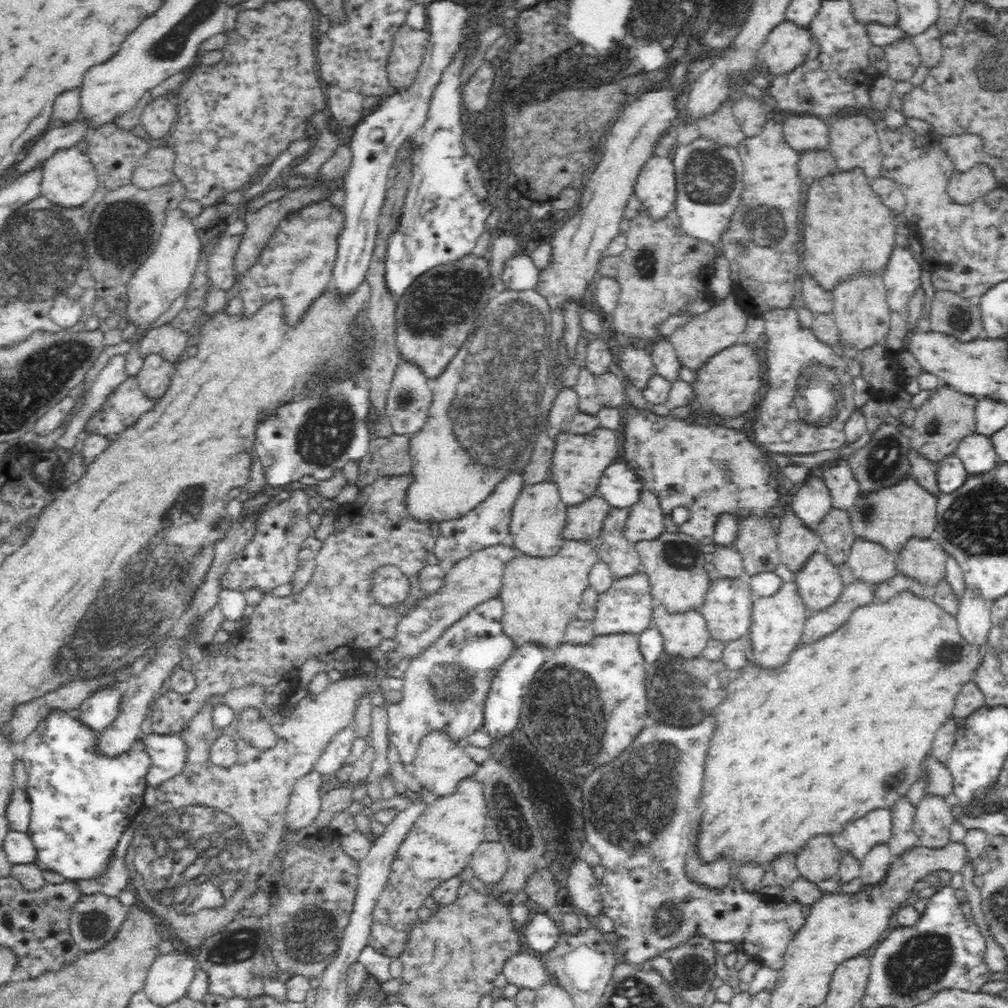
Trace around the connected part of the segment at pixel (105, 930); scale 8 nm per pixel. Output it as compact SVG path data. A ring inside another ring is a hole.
M106 891L80 893L73 902L69 922L70 934L80 950L89 951L110 940L128 907L118 896Z

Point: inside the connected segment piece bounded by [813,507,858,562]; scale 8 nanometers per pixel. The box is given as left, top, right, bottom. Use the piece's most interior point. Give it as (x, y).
(835, 530)

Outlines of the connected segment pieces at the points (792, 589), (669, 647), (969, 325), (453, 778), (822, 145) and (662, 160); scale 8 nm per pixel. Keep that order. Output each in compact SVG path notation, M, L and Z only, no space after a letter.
M794 580L784 583L780 591L768 597L755 597L753 603L753 626L748 637L751 639L754 653L754 663L766 668L784 666L794 650L801 644L806 620L811 611L800 596Z
M655 605L653 623L664 637L666 657L683 661L702 656L711 639L706 620L699 610L669 612L664 605Z
M950 291L936 292L929 314L931 330L968 342L978 338L983 328L977 300L966 300Z
M431 728L416 744L415 756L410 762L409 769L422 786L428 787L434 795L443 795L452 792L455 784L463 776L474 774L477 764L468 757L464 747L458 745L458 740L450 737L450 733Z
M785 115L782 118L785 140L798 151L828 151L831 146L830 122L808 115Z
M652 155L641 166L633 192L647 214L662 221L677 212L677 184L671 155Z

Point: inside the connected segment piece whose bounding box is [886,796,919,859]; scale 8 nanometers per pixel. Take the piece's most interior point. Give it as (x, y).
(905, 838)

